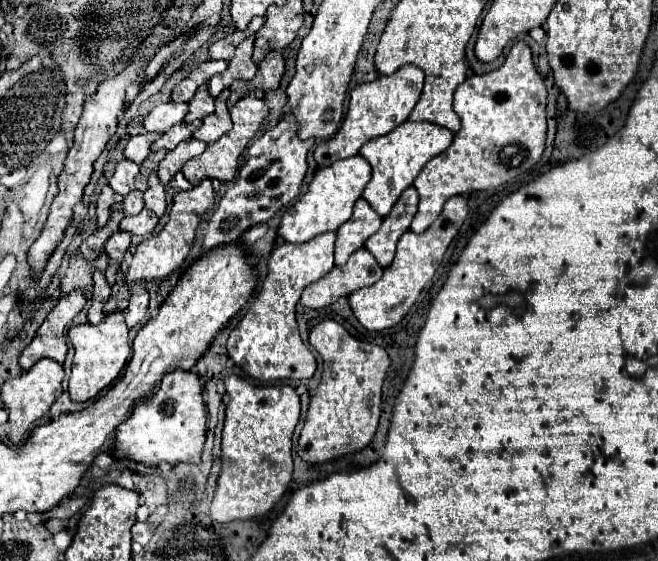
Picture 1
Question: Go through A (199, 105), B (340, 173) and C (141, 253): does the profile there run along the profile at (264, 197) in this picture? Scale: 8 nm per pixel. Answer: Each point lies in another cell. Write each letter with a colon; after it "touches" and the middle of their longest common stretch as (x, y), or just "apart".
A: apart
B: touches (292, 202)
C: touches (210, 210)

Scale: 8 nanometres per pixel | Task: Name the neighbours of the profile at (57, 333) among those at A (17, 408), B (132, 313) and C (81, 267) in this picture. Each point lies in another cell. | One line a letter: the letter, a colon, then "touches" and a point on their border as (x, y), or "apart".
A: touches (44, 358)
B: apart
C: touches (73, 291)

